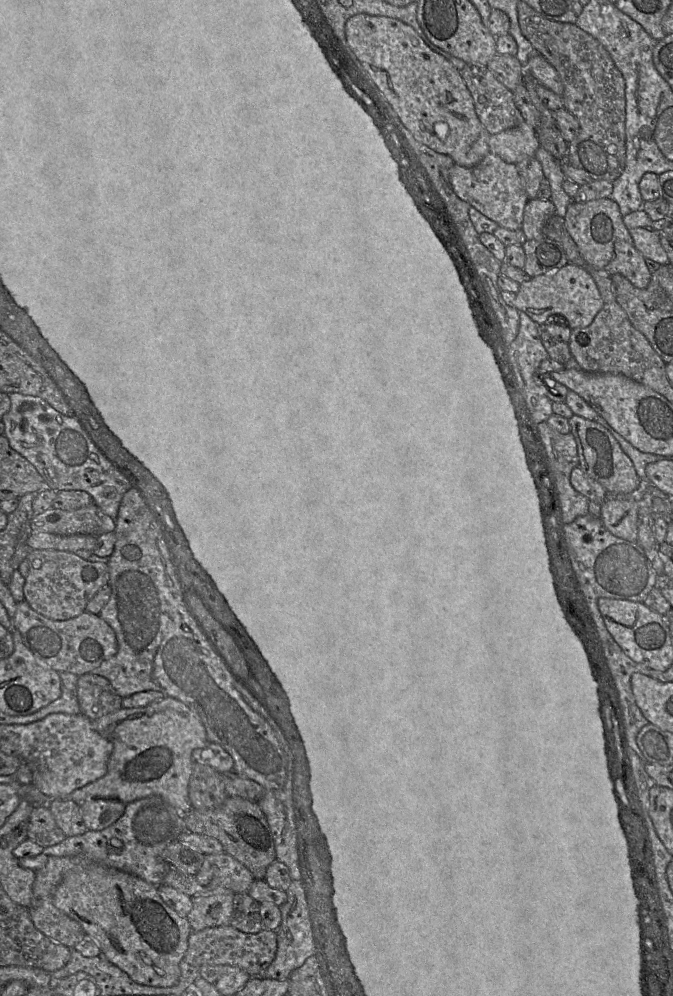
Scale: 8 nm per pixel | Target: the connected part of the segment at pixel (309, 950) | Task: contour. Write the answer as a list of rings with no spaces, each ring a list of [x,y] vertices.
[[[291,880],[289,887],[285,890],[286,899],[279,906],[281,913],[281,920],[279,926],[274,930],[276,933],[277,940],[277,949],[275,956],[269,966],[260,976],[250,976],[250,977],[261,977],[267,979],[276,979],[276,980],[286,980],[289,978],[290,973],[296,968],[300,967],[308,957],[314,955],[314,945],[313,938],[311,933],[310,921],[307,912],[307,907],[304,899],[303,889],[299,881]]]

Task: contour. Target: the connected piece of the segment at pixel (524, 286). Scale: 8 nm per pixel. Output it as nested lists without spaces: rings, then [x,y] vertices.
[[[568,263],[553,273],[532,277],[520,284],[513,306],[526,313],[537,324],[547,324],[551,315],[561,315],[571,329],[589,326],[603,308],[598,286],[591,274],[584,268]]]

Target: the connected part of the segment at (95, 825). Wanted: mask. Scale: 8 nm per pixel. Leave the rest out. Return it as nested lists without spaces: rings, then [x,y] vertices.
[[[93,798],[79,805],[87,829],[99,831],[115,823],[123,815],[126,804],[118,800]]]

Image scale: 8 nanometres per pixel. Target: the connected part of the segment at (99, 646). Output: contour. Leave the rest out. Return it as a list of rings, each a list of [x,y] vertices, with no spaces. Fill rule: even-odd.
[[[23,600],[16,603],[13,626],[36,659],[59,673],[70,672],[77,676],[91,673],[117,652],[114,630],[99,615],[87,611],[74,618],[57,621],[39,614],[27,601]]]

